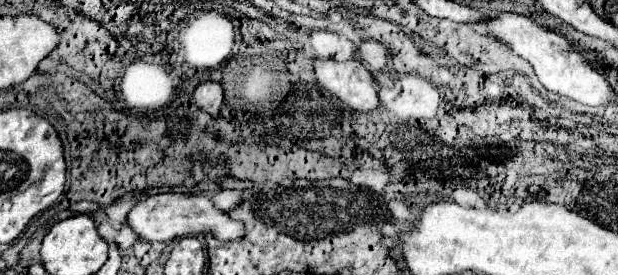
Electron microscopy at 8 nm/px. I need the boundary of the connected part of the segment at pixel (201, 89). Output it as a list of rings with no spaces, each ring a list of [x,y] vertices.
[[[205,82],[205,84],[199,84],[197,90],[195,90],[195,104],[209,112],[213,118],[219,116],[219,110],[221,110],[221,104],[223,104],[223,88],[221,84],[217,82]]]

